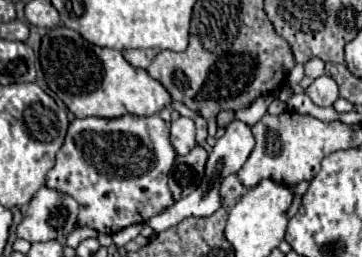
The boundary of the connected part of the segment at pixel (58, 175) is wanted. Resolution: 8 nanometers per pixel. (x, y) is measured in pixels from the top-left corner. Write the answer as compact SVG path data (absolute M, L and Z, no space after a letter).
M86 117L74 119L68 127L68 135L60 151L56 153L56 165L46 175L46 185L72 195L78 205L78 225L96 229L98 233L112 235L132 223L146 223L150 217L158 215L174 203L168 189L168 171L176 159L176 151L170 145L168 125L158 117L120 117L120 119L100 119Z

